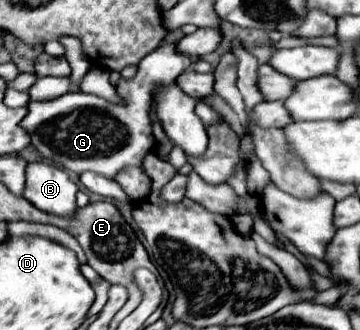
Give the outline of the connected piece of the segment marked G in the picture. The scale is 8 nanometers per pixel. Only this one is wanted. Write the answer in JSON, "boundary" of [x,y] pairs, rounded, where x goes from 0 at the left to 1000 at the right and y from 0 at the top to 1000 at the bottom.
{"boundary":[[[486,133],[436,139],[386,188],[386,218],[364,248],[325,255],[325,285],[353,309],[353,321],[319,321],[292,297],[231,279],[186,279],[175,297],[153,297],[153,309],[81,309],[81,345],[64,358],[64,388],[86,406],[86,436],[131,491],[164,491],[208,527],[253,515],[314,545],[342,503],[392,503],[397,467],[431,455],[414,364],[414,321],[431,267],[442,255],[481,248],[519,206],[592,218],[586,194],[564,182],[536,194],[486,145]]]}

